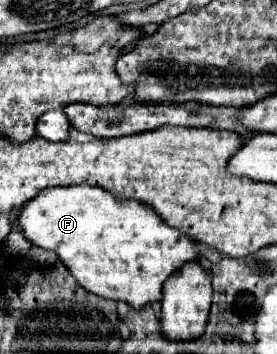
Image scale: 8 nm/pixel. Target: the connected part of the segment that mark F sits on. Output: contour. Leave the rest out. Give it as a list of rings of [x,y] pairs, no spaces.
[[[90,185],[42,189],[20,209],[16,225],[32,245],[46,251],[54,251],[64,263],[64,267],[70,271],[70,275],[74,275],[74,279],[86,291],[106,299],[126,301],[132,309],[140,309],[146,303],[160,301],[162,283],[166,281],[166,277],[178,267],[182,267],[186,261],[194,261],[198,257],[194,241],[162,223],[160,217],[148,205],[136,201],[118,203],[108,191]]]

